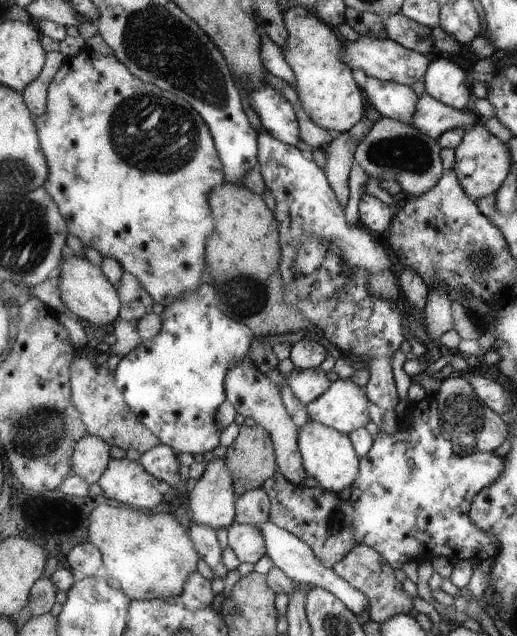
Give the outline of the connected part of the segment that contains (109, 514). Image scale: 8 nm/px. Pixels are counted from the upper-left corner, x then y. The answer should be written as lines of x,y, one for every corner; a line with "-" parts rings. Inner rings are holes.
101,504
92,511
90,515
89,524
89,534
88,542
92,545
95,545
102,554
103,565
104,565
104,574
110,576
118,585
120,589
124,590
124,593
128,594
128,597
132,600
145,600
152,598
169,598
176,597
182,593
182,589
185,588
185,585
188,585
189,577
191,574
194,574
196,571
196,563
198,563
198,555
196,551
192,549
192,541
188,539
189,535
186,535
186,529
182,527
182,523
178,521
178,518
174,515
144,515
143,512
138,511
138,509
130,509
130,507
118,507
118,505
108,505

